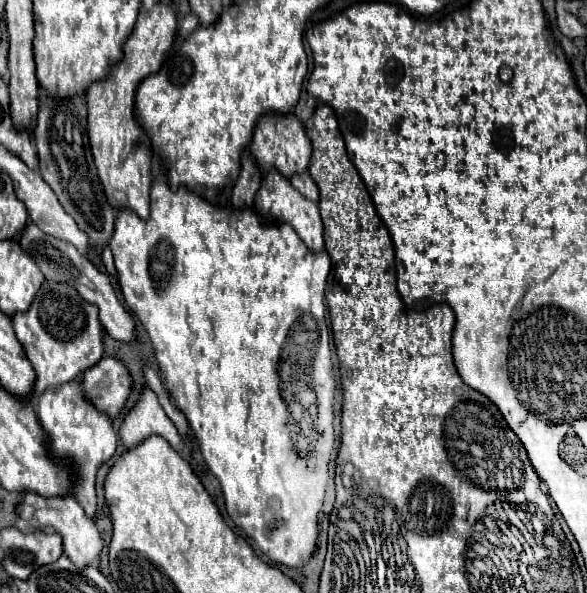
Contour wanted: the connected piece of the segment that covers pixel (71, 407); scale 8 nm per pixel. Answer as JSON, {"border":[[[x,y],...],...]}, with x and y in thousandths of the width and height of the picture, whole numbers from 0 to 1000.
{"border":[[[138,636],[118,642],[97,656],[80,656],[63,680],[63,700],[73,723],[87,737],[87,764],[94,771],[121,771],[131,791],[131,808],[124,821],[124,838],[148,858],[148,868],[158,875],[165,862],[162,838],[162,798],[175,777],[182,777],[199,757],[199,730],[193,723],[182,696],[172,696],[138,659]]]}

